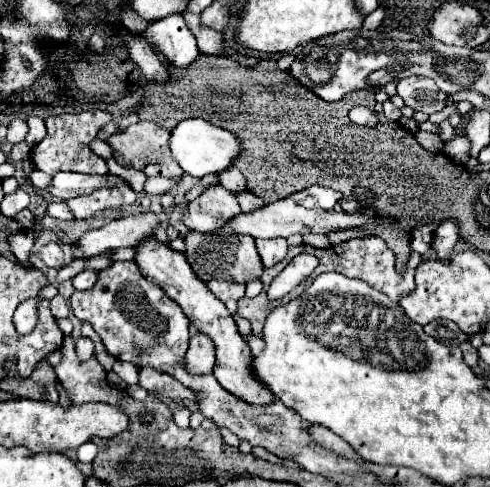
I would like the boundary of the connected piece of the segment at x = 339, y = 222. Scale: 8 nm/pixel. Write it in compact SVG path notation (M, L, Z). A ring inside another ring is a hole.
M313 185L311 189L297 191L285 199L279 199L275 203L267 203L261 209L249 211L249 213L239 213L235 217L229 217L225 221L225 227L231 227L235 233L251 235L251 237L263 237L263 239L273 239L273 237L289 237L293 233L327 233L335 229L347 229L347 227L359 227L365 225L371 217L371 211L361 211L361 213L345 213L341 209L341 193L329 189L329 187L319 187Z

